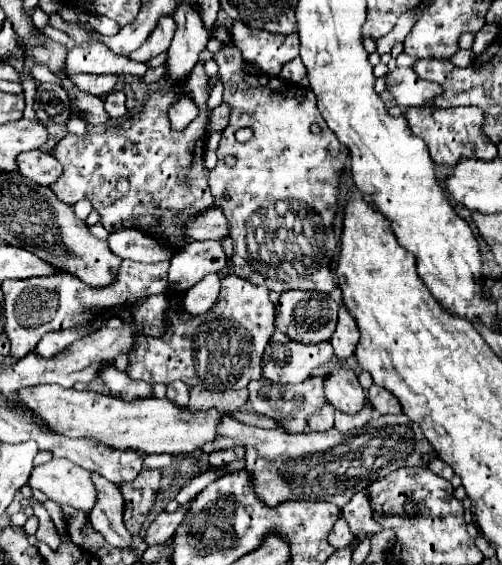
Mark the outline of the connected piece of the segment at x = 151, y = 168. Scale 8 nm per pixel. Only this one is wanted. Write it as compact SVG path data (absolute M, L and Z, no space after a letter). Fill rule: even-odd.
M198 62L186 82L170 90L154 92L142 110L124 120L120 126L108 126L100 134L66 134L50 152L62 166L62 176L50 184L58 200L73 205L88 198L102 216L102 226L108 232L114 228L138 228L156 236L166 246L182 250L188 244L186 224L196 212L206 212L214 206L208 188L208 168L204 166L206 126L212 110L206 106L210 96L210 76L204 72L204 62ZM190 94L198 106L196 120L182 132L170 130L168 110L174 98Z

